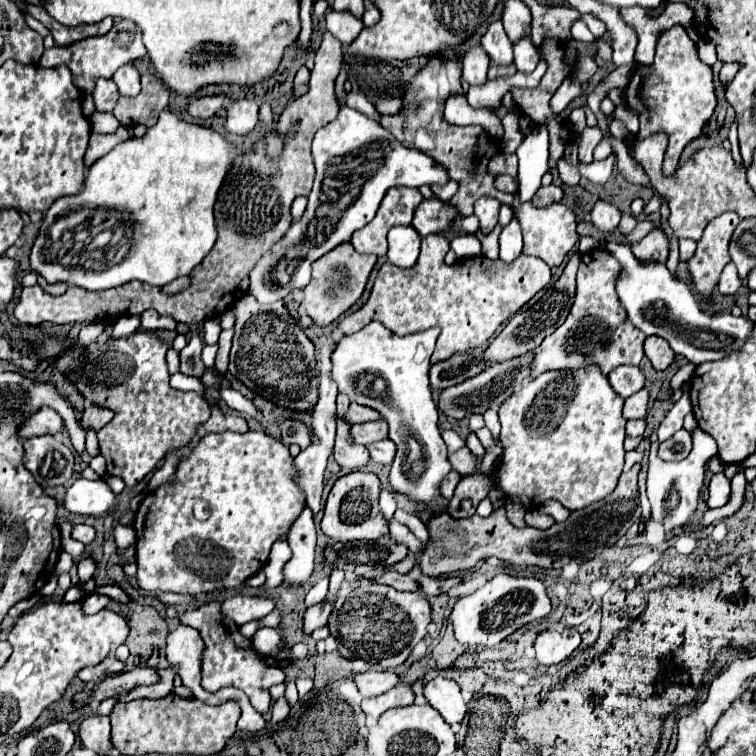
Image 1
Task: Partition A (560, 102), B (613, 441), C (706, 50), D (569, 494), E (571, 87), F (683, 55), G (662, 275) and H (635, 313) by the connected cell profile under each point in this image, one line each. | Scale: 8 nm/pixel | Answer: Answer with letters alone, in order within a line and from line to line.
A E
B D
C
F
G H

